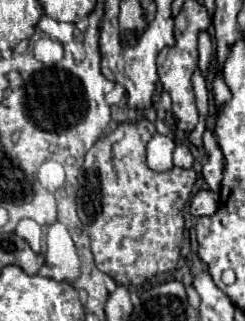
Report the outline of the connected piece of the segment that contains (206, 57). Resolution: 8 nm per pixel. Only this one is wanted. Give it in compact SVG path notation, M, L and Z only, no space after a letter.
M203 30L203 32L199 32L199 68L201 68L203 76L207 76L207 72L209 72L211 54L213 54L211 38L209 38L209 34Z

